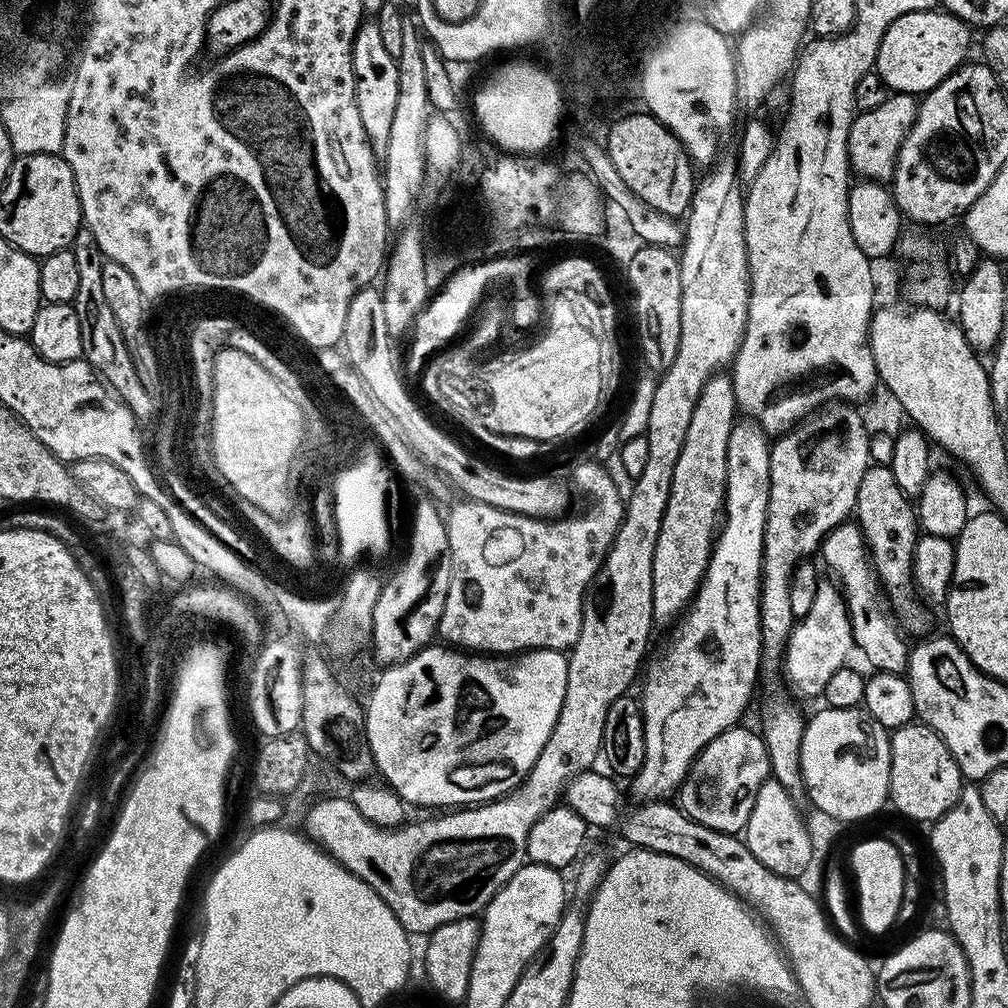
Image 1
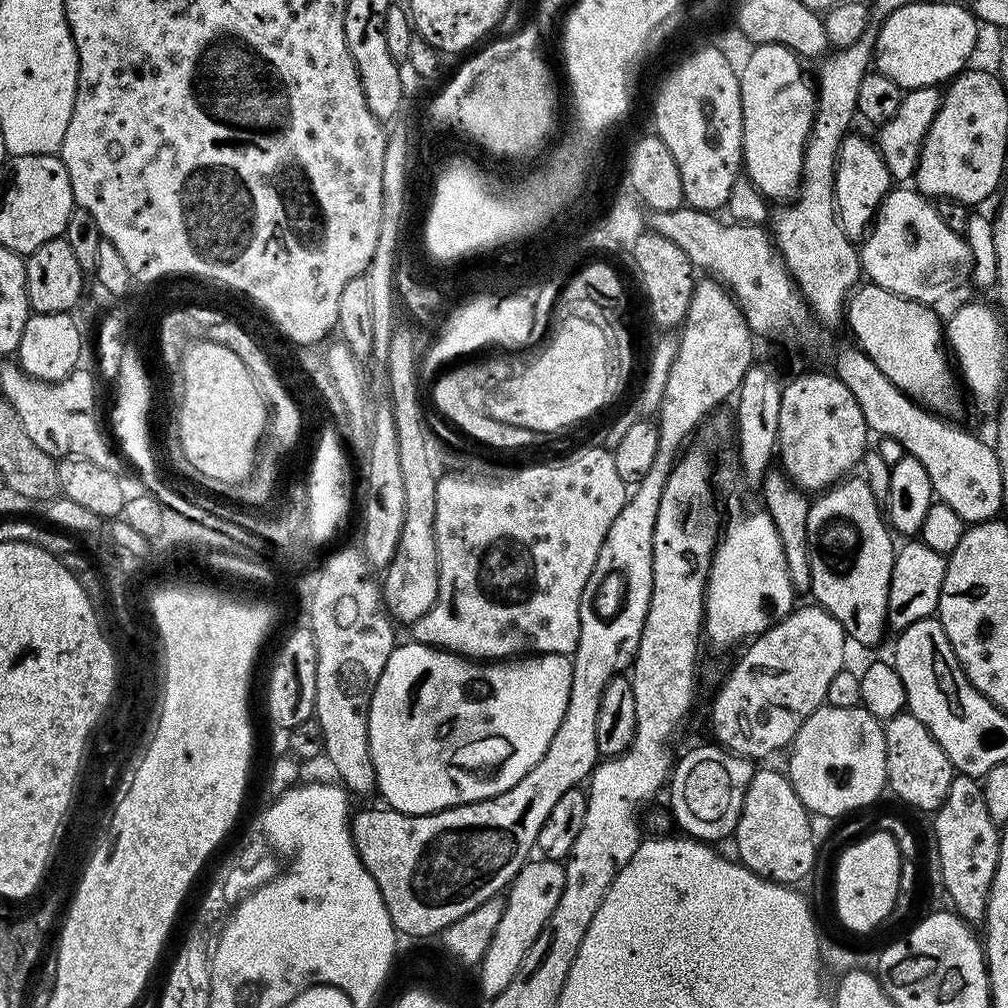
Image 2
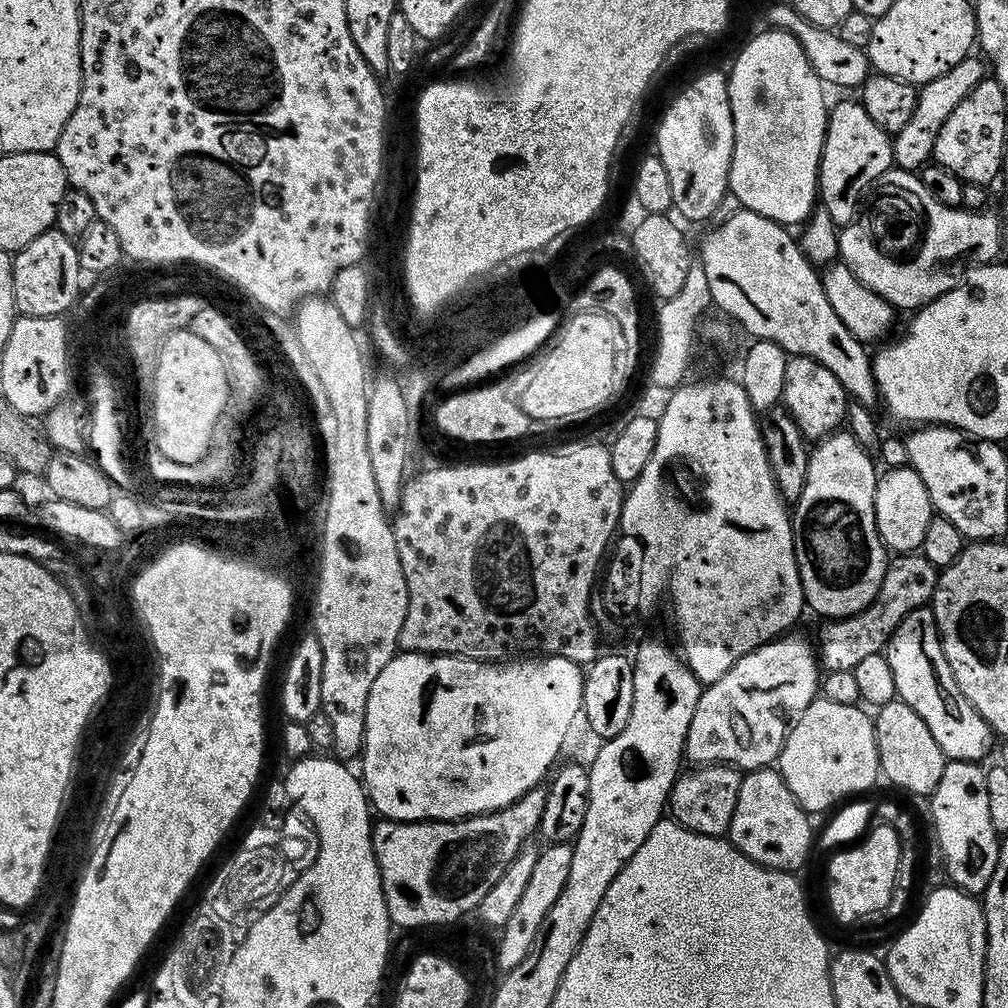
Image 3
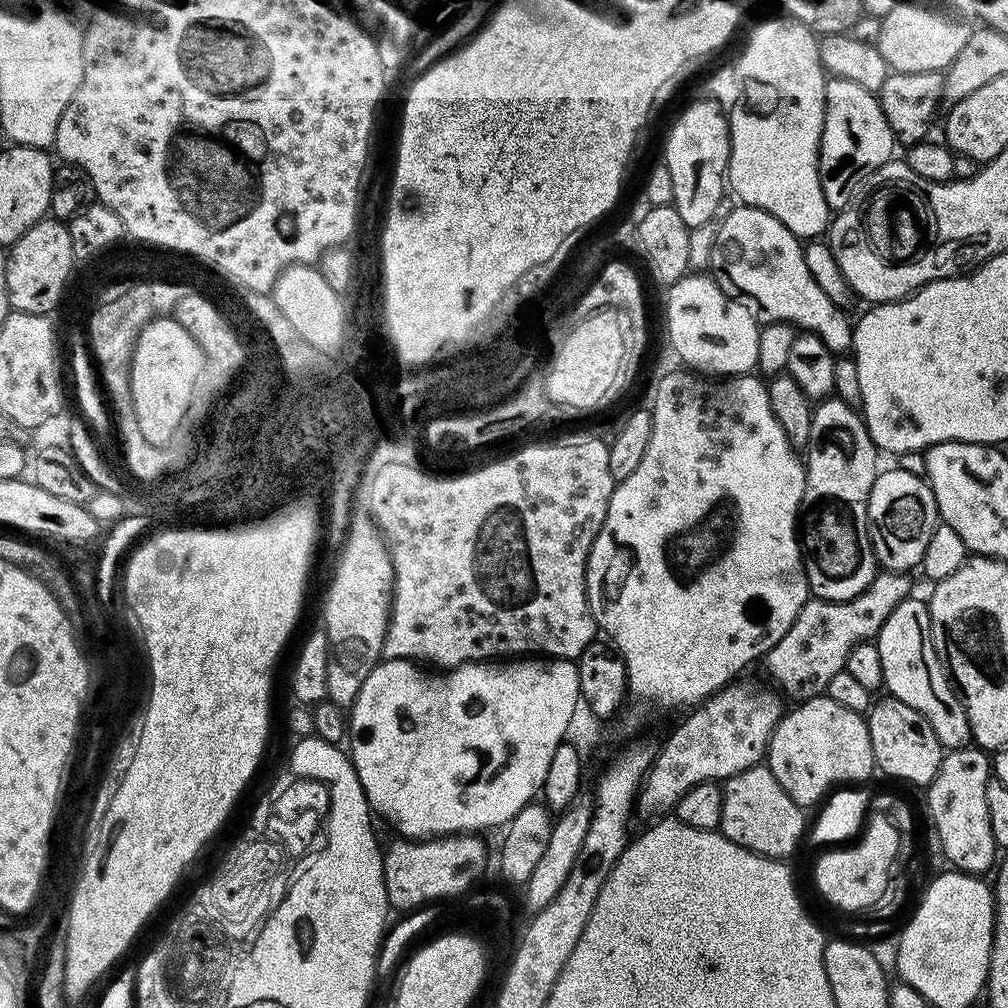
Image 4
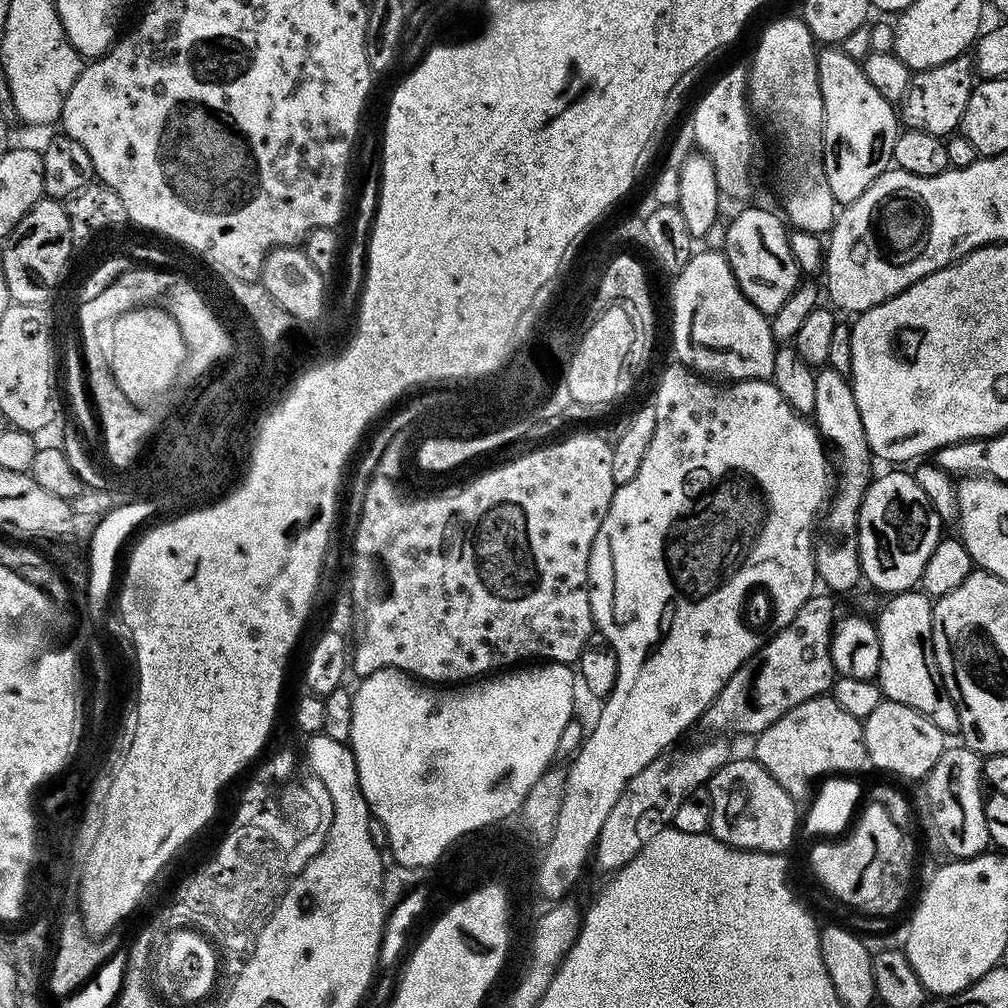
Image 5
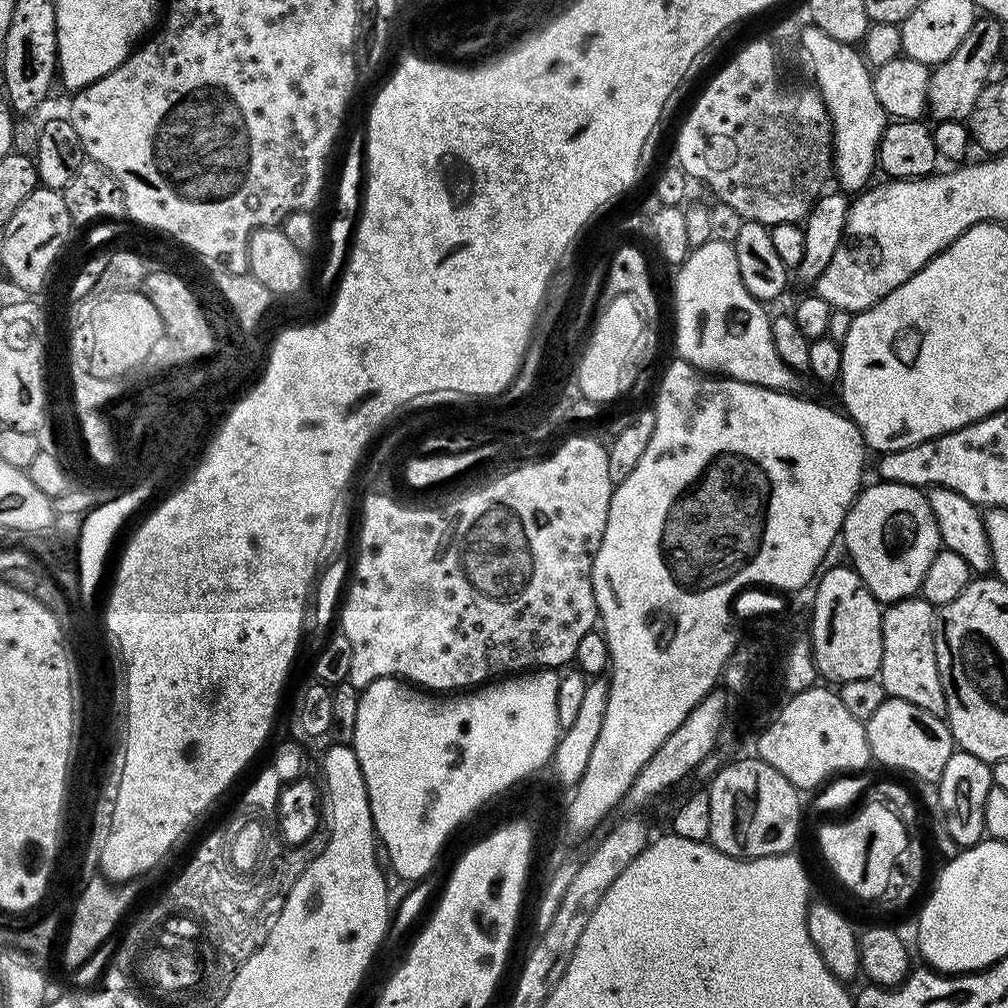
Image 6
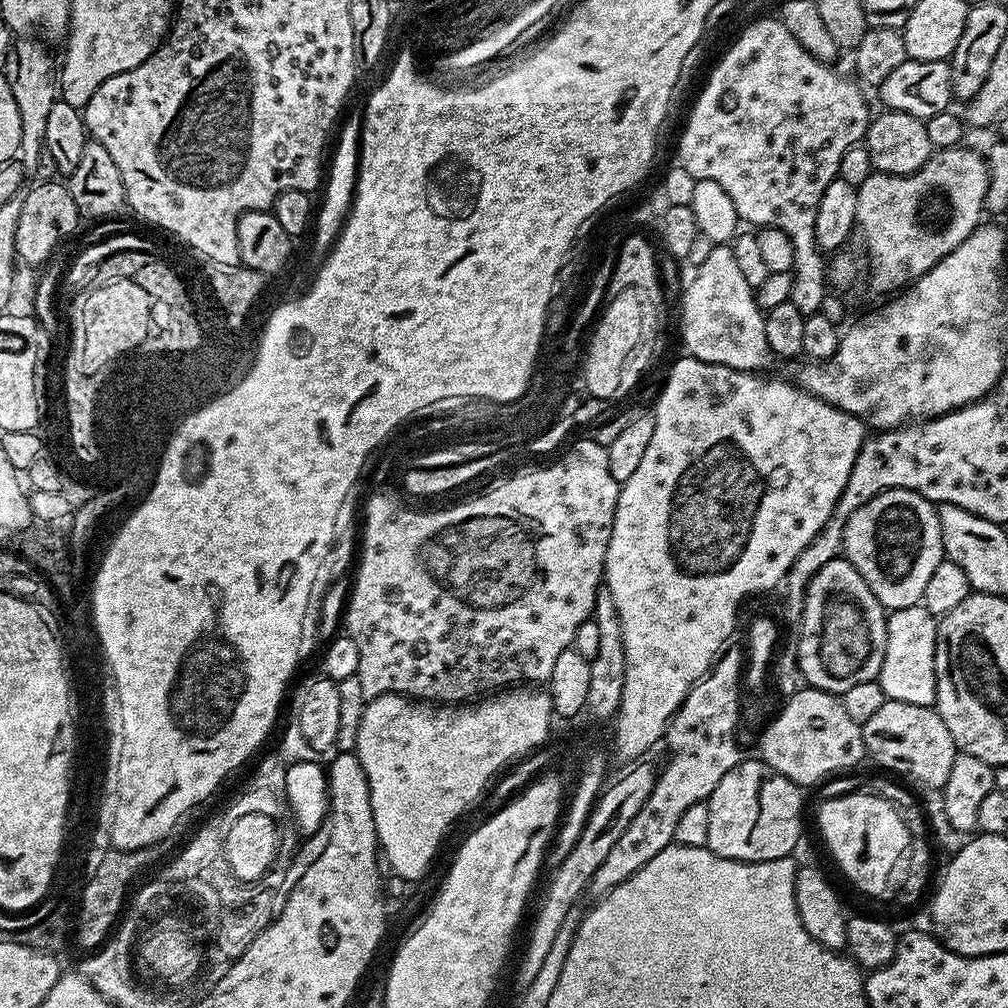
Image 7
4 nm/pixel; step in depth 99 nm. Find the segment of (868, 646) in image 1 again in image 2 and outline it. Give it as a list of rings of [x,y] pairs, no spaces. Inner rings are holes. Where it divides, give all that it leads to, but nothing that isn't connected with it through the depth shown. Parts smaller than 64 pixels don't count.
[[[863,478],[852,479],[833,484],[809,503],[810,596],[844,627],[855,643],[857,640],[860,644],[876,644],[886,633],[890,578],[897,545],[892,544],[893,533],[868,483]]]

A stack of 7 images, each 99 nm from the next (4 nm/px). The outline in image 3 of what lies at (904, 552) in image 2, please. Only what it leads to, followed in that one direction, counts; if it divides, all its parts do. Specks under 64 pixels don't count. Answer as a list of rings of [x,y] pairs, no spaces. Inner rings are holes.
[[[900,554],[889,563],[884,571],[882,586],[878,594],[872,600],[870,606],[866,606],[857,616],[845,616],[843,618],[832,618],[820,628],[820,644],[818,640],[818,663],[825,673],[834,670],[854,670],[858,662],[863,662],[865,658],[870,658],[870,654],[881,654],[887,649],[888,640],[894,634],[894,630],[915,608],[925,607],[932,599],[932,592],[936,589],[936,577],[938,569],[931,564],[922,554]]]

